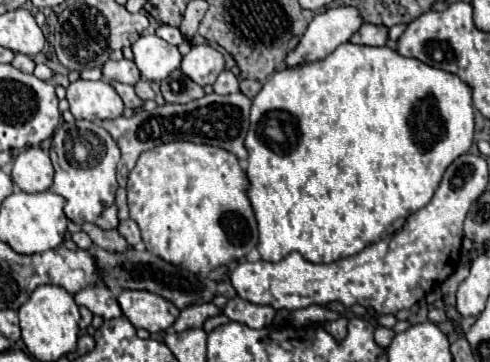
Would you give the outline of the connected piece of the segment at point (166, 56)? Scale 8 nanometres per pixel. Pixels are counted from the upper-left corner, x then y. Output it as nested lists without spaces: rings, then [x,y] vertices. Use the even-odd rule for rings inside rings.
[[[156,34],[140,36],[132,44],[132,50],[134,50],[134,62],[142,78],[154,82],[160,82],[166,76],[170,76],[170,72],[178,70],[182,62],[182,54],[178,52],[178,48],[168,44]]]

